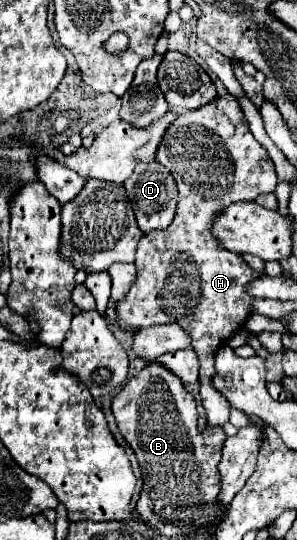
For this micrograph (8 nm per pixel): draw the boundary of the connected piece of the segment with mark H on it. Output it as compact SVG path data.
M218 96L210 104L198 110L190 110L186 114L180 114L174 124L166 130L162 144L158 146L156 160L172 172L176 186L178 186L178 208L172 224L166 230L156 230L150 234L144 234L138 252L136 252L136 268L138 278L134 286L130 288L128 296L120 302L118 310L118 322L128 328L144 328L152 324L180 324L192 338L192 348L196 348L200 356L200 398L202 406L206 408L206 420L210 426L222 426L228 422L230 406L228 400L216 388L212 388L212 372L214 372L214 354L218 348L222 348L230 334L244 328L246 318L250 316L250 302L252 298L244 294L244 286L254 278L248 264L242 260L242 256L236 256L234 252L228 252L220 248L220 244L214 240L210 232L210 224L214 222L214 216L220 214L224 208L238 200L256 200L260 194L274 192L278 178L274 172L274 164L262 144L256 142L252 136L248 122L240 110L240 104L234 100L234 96Z

